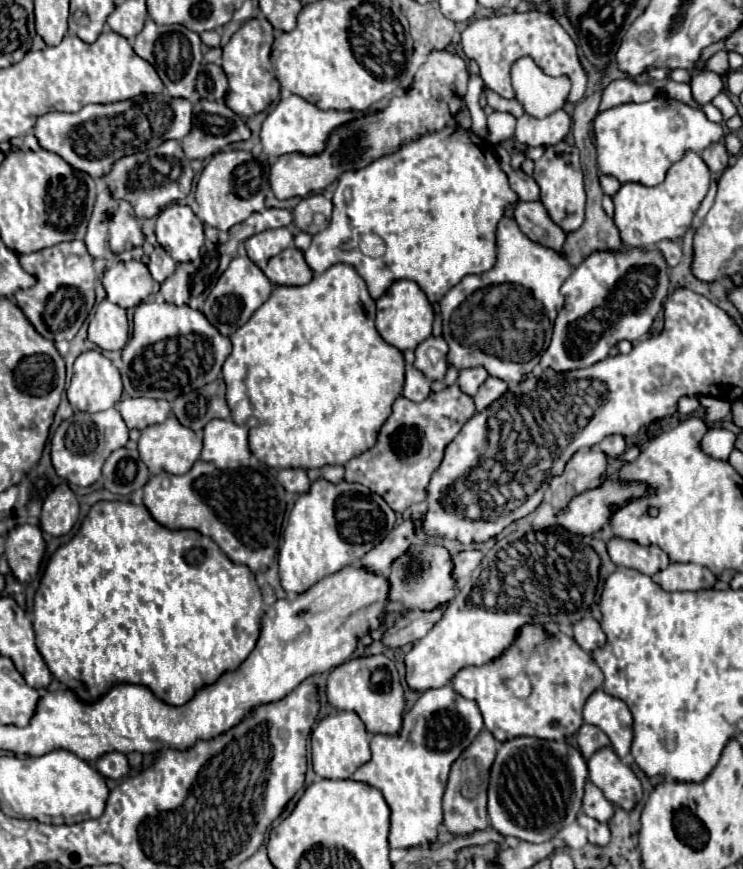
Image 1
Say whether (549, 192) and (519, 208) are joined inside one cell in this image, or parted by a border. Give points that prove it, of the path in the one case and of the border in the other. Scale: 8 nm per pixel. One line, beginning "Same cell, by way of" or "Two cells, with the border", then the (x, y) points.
Two cells, with the border (539, 200), (546, 208), (550, 219), (567, 234)

